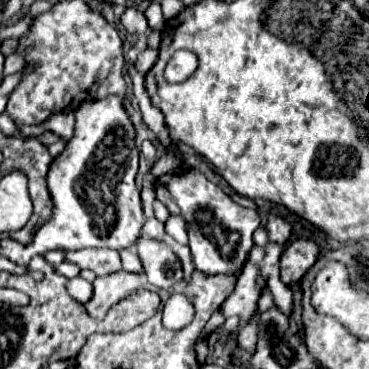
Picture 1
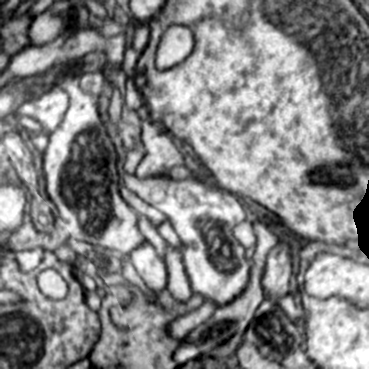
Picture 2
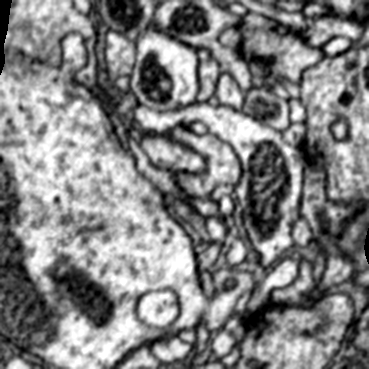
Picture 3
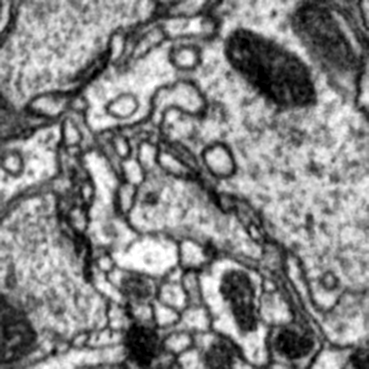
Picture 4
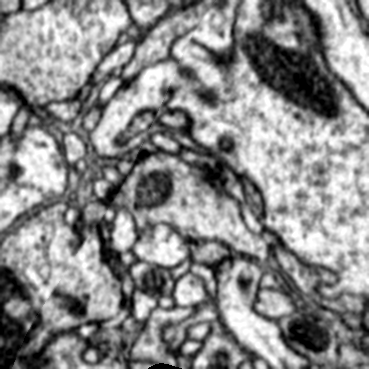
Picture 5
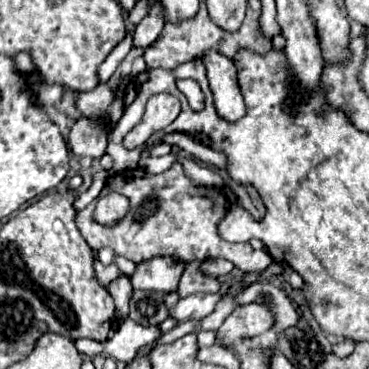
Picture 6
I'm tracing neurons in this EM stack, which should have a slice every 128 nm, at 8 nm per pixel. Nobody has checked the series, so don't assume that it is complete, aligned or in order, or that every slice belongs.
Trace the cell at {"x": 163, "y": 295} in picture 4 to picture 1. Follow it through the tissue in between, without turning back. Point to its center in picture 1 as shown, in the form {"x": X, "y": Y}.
{"x": 160, "y": 263}

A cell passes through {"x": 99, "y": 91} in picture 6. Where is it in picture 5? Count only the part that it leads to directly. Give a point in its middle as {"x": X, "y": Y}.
{"x": 66, "y": 111}

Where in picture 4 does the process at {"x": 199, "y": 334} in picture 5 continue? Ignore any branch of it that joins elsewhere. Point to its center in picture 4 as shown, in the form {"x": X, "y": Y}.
{"x": 176, "y": 343}

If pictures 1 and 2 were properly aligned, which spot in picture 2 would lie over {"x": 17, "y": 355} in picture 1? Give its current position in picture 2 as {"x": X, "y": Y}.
{"x": 32, "y": 359}

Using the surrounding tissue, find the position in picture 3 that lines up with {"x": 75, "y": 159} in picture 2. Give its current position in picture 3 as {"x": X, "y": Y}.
{"x": 276, "y": 223}

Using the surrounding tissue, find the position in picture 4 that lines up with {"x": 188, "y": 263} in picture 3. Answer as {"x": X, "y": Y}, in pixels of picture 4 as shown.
{"x": 163, "y": 109}

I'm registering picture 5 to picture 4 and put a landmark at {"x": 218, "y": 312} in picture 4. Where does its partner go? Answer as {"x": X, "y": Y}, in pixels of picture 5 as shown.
{"x": 222, "y": 298}

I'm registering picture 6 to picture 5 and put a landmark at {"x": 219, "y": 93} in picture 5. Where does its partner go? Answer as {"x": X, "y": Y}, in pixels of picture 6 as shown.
{"x": 216, "y": 107}

